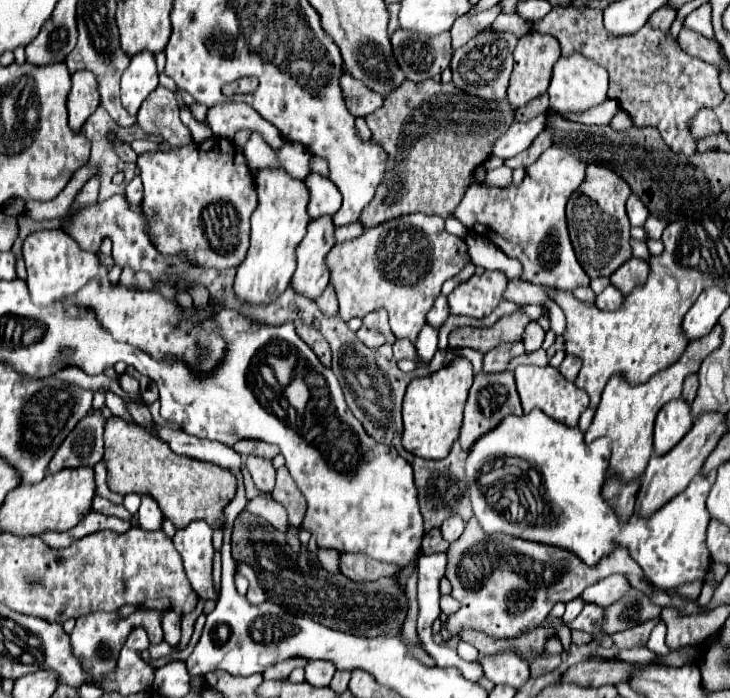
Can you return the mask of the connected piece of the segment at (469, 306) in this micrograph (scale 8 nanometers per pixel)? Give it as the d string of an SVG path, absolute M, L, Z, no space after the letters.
M486 271L482 275L472 275L448 295L450 313L486 317L502 301L506 287L508 277L502 271Z

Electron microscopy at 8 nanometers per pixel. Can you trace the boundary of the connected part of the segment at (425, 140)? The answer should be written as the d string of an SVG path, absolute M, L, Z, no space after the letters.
M406 79L400 87L394 87L384 97L382 107L366 117L372 139L382 143L394 159L390 159L386 183L360 215L364 229L406 213L450 215L460 203L466 185L470 185L472 171L488 159L494 139L512 121L514 107L508 101L482 101L452 83L436 83L434 79L414 83Z

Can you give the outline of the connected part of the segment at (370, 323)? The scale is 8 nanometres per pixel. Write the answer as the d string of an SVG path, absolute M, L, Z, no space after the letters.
M374 311L374 313L366 315L366 317L364 317L364 325L366 325L366 327L376 327L376 329L380 329L380 333L386 337L386 341L388 341L390 345L396 341L396 337L394 337L394 333L390 331L390 325L388 325L388 315L386 315L386 311Z

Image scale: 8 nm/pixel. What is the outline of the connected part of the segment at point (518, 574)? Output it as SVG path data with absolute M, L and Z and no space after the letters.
M472 517L466 531L450 543L446 577L452 583L452 597L460 601L460 611L448 617L446 631L456 635L462 629L476 629L494 639L512 639L536 629L550 613L552 605L558 601L572 601L582 595L582 591L600 579L624 573L632 587L648 595L648 579L630 557L626 547L614 547L610 555L602 557L594 567L582 563L572 551L526 541L520 537L510 537L502 533L486 535L478 521Z

